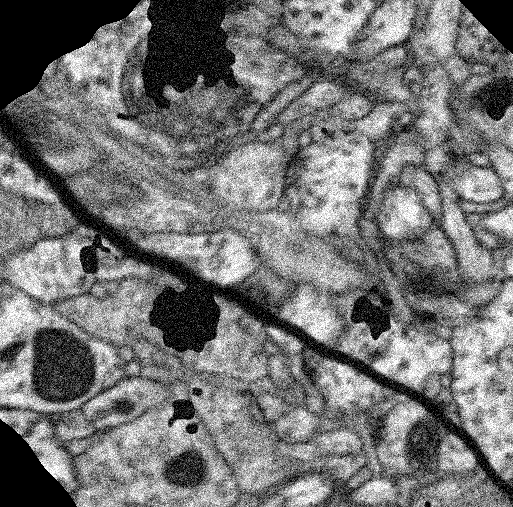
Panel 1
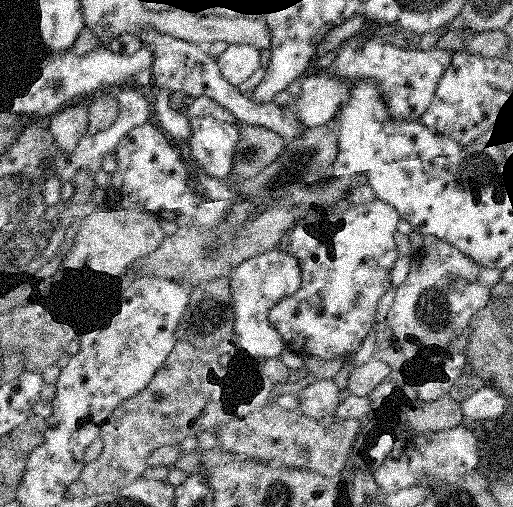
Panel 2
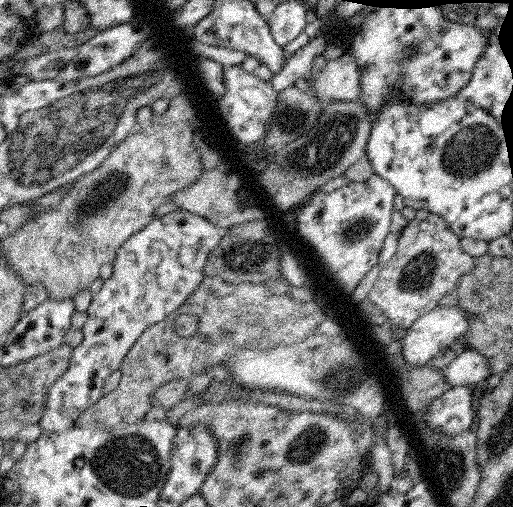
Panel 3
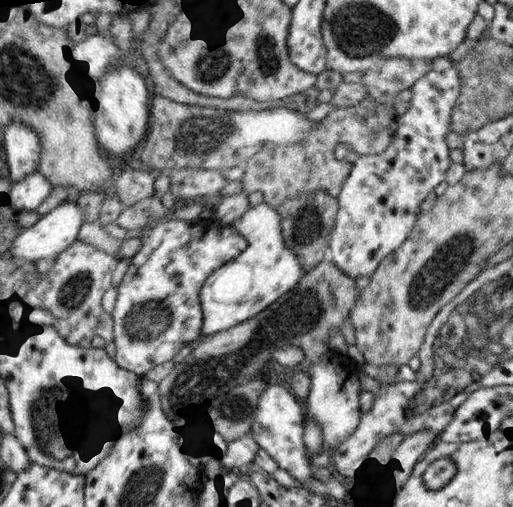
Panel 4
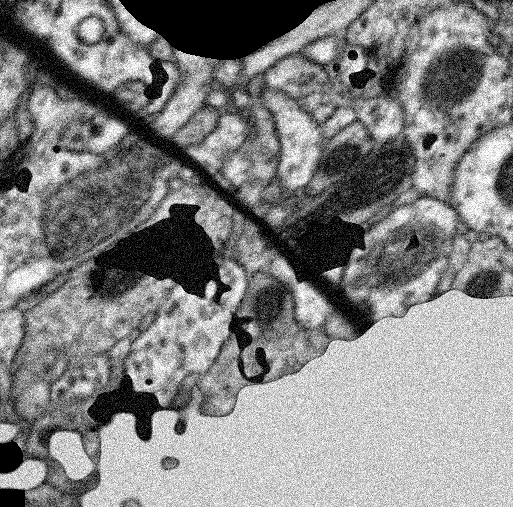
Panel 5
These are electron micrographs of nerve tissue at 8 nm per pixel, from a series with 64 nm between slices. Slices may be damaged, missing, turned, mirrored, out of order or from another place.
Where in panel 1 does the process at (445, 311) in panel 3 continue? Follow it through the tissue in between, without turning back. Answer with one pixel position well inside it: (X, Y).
(375, 492)

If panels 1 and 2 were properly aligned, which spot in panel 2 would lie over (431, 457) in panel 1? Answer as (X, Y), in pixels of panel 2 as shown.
(452, 319)

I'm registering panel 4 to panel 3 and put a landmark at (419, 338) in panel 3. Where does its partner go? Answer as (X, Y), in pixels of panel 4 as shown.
(68, 223)

